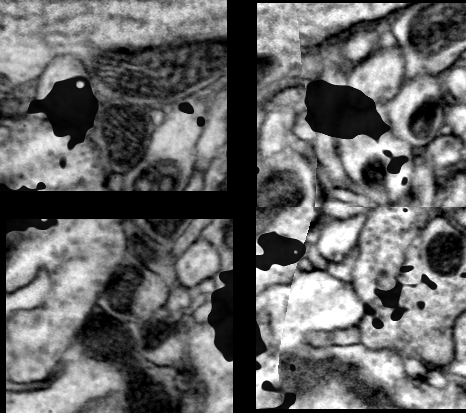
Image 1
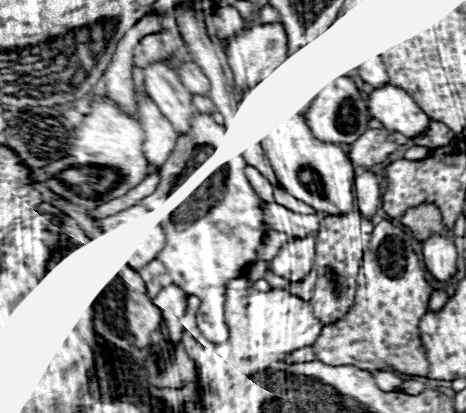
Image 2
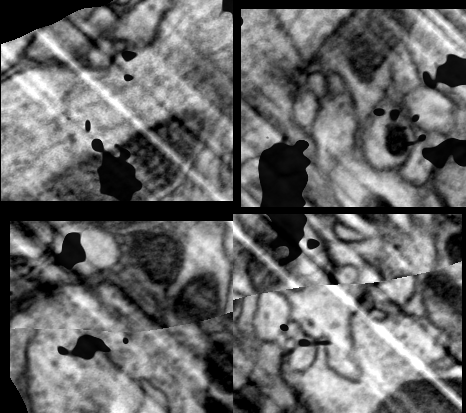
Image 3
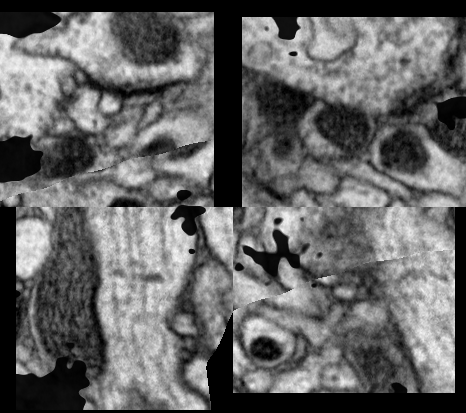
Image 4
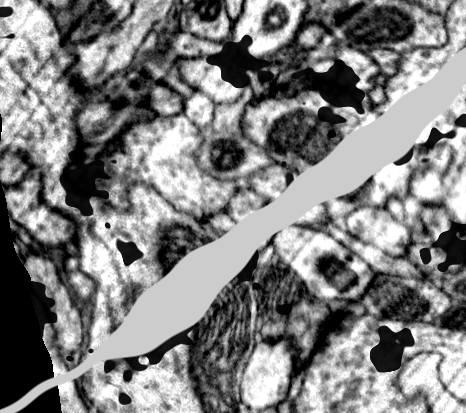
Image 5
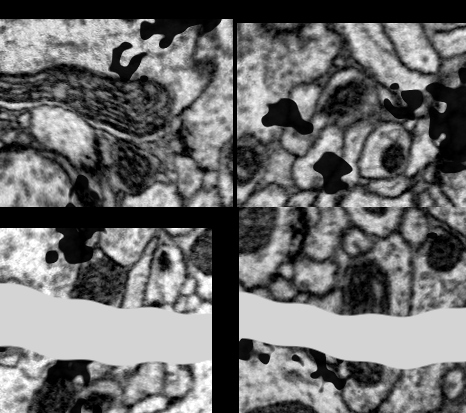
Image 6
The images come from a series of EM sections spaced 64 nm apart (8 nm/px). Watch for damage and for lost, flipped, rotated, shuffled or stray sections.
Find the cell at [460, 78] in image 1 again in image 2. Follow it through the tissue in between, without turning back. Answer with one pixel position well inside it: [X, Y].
[373, 71]

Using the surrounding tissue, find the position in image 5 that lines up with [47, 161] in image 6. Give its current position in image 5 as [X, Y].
[309, 388]

